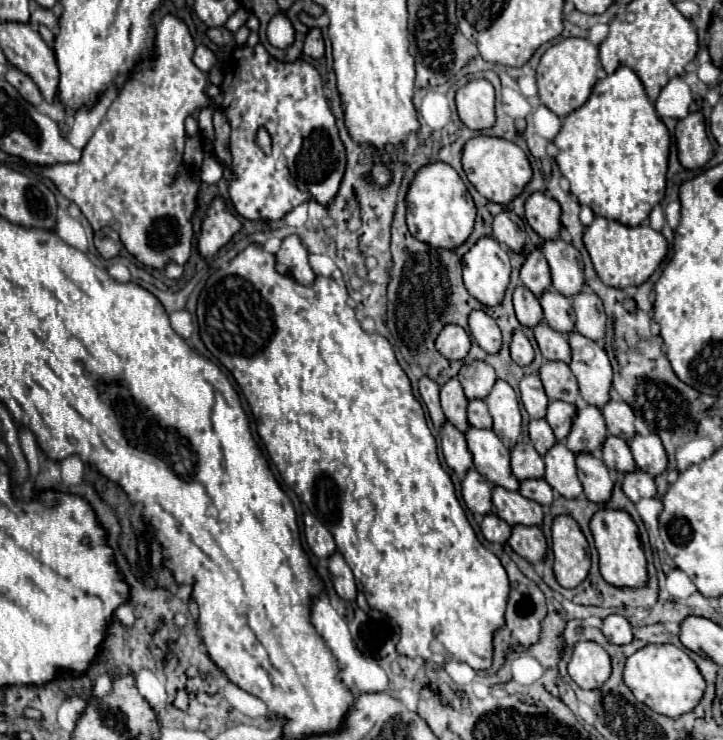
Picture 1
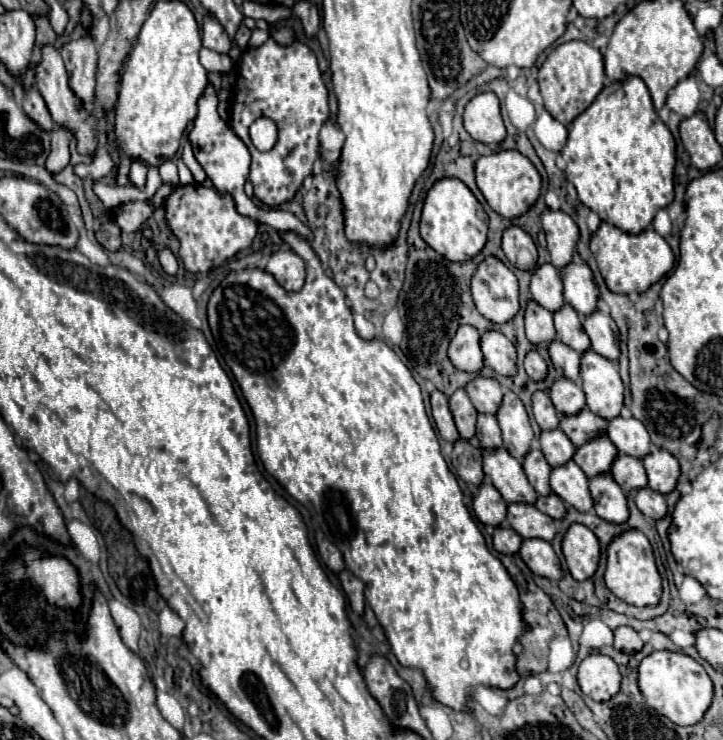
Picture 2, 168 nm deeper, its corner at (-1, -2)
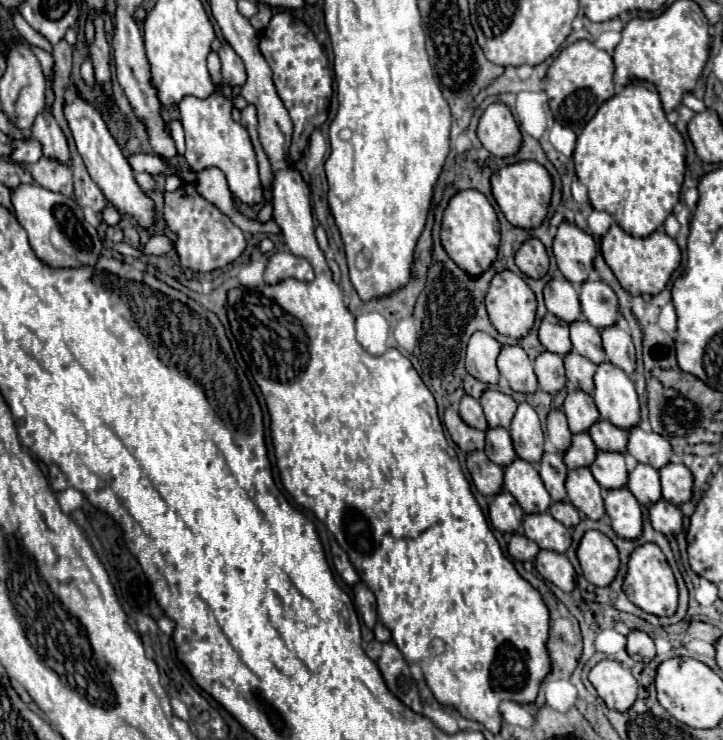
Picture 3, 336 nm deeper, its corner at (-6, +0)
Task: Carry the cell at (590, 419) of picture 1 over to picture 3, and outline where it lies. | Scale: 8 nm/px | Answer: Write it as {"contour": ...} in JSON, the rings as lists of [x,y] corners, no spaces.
{"contour":[[[598,451],[590,471],[604,491],[622,489],[628,483],[628,469],[626,469],[626,461],[622,453]]]}

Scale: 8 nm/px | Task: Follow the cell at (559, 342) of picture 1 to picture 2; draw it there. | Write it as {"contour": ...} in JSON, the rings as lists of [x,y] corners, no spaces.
{"contour":[[[559,339],[549,343],[549,357],[553,367],[567,379],[577,381],[579,379],[579,353],[571,347],[567,347],[565,343],[561,343]]]}

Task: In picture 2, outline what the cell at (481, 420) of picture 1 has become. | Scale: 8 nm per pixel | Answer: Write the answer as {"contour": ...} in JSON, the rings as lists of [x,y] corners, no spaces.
{"contour":[[[477,415],[477,435],[479,445],[485,449],[501,447],[501,435],[495,415]]]}

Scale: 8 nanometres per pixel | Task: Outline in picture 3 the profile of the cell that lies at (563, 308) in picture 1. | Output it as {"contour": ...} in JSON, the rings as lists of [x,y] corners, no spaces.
{"contour":[[[584,319],[574,321],[570,325],[570,339],[572,339],[574,351],[580,353],[582,357],[590,359],[596,365],[606,361],[604,347],[600,345],[600,331],[596,327],[588,325],[588,321],[584,321]]]}

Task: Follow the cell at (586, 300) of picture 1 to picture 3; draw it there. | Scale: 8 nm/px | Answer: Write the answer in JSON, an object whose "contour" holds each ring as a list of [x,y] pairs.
{"contour":[[[618,325],[602,329],[600,333],[602,333],[602,343],[608,361],[620,367],[624,373],[632,375],[636,369],[636,351],[634,351],[632,337],[626,331],[622,331]]]}

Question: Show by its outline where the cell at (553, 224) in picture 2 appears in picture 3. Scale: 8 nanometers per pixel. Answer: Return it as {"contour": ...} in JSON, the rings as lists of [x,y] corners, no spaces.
{"contour":[[[564,221],[554,237],[554,257],[560,273],[570,283],[582,285],[592,271],[592,263],[596,257],[596,243],[592,235]]]}

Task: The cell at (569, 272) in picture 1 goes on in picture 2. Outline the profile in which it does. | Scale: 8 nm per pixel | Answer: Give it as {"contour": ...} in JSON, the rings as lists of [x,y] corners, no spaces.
{"contour":[[[571,261],[561,269],[563,297],[581,317],[589,315],[597,307],[599,289],[593,281],[593,273],[585,261]]]}

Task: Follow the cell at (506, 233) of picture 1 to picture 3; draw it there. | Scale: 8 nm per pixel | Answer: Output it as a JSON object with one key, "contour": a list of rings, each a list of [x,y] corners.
{"contour":[[[530,239],[530,241],[526,241],[518,249],[518,253],[516,253],[516,265],[518,265],[518,269],[526,277],[540,279],[540,277],[544,277],[548,273],[550,259],[548,259],[548,253],[546,253],[544,245],[538,239]]]}

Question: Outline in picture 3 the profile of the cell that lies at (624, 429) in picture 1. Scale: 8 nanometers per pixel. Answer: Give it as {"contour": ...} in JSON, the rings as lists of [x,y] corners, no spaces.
{"contour":[[[642,427],[630,429],[628,453],[638,461],[654,469],[662,469],[672,459],[672,445],[658,433],[646,433]]]}

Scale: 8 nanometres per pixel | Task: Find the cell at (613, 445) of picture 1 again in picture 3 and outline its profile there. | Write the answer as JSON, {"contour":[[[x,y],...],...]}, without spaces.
{"contour":[[[638,463],[634,471],[630,471],[628,475],[628,485],[626,485],[632,495],[644,505],[644,507],[652,507],[656,501],[662,499],[660,493],[660,475],[654,467],[650,465],[642,465]]]}

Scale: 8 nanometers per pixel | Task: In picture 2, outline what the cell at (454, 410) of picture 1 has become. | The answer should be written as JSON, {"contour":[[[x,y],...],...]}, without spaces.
{"contour":[[[457,389],[451,397],[449,397],[449,409],[453,413],[455,419],[455,427],[459,431],[459,435],[463,439],[471,439],[475,435],[475,419],[477,419],[477,411],[473,407],[473,403],[469,401],[465,389]]]}

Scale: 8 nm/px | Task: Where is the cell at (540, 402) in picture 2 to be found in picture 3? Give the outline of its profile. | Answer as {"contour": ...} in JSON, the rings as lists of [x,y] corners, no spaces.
{"contour":[[[552,411],[548,415],[546,427],[548,427],[548,439],[558,449],[558,453],[564,455],[564,449],[568,449],[568,445],[572,441],[572,433],[568,429],[568,421],[566,421],[564,413],[562,411]]]}

